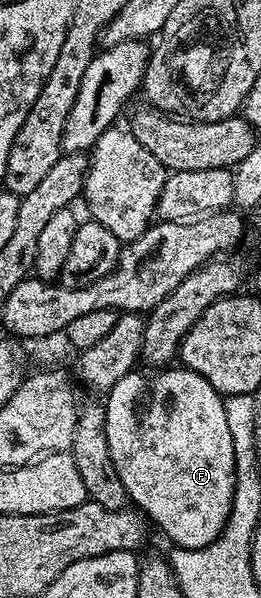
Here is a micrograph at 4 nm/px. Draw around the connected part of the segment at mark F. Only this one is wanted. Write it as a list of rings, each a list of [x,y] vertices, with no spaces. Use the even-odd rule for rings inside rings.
[[[173,368],[162,369],[165,370],[162,374],[153,374],[150,378],[144,378],[143,375],[137,374],[138,372],[130,372],[123,376],[114,387],[110,388],[103,402],[105,427],[107,428],[107,448],[111,448],[111,464],[115,464],[115,472],[119,472],[119,480],[123,480],[123,488],[127,492],[130,503],[153,526],[157,525],[174,542],[172,544],[174,547],[182,550],[198,550],[215,541],[219,532],[223,532],[223,528],[227,524],[235,496],[235,444],[231,440],[231,432],[227,428],[225,398],[218,394],[215,388],[211,388],[211,384],[207,384],[207,380],[203,380],[203,376],[199,376],[195,371],[184,368],[169,369]]]

